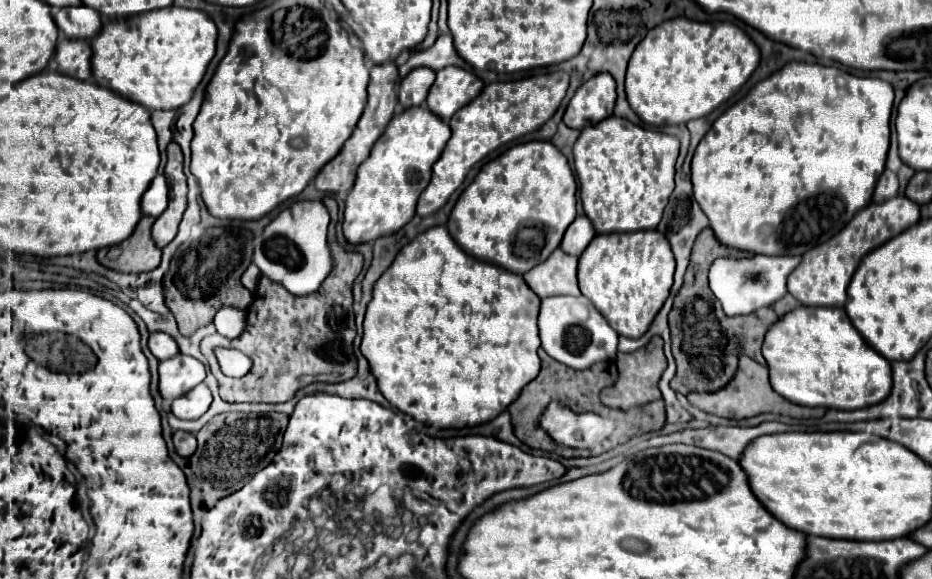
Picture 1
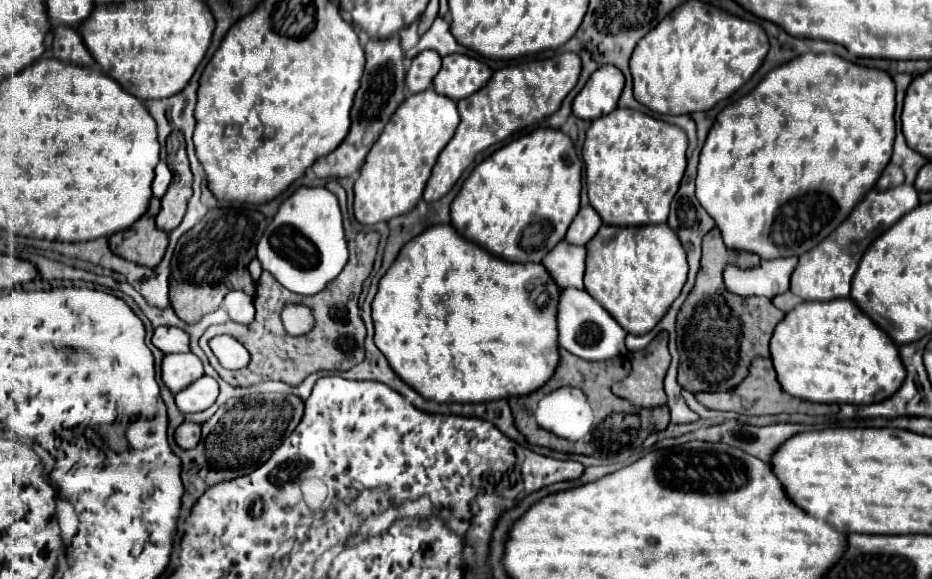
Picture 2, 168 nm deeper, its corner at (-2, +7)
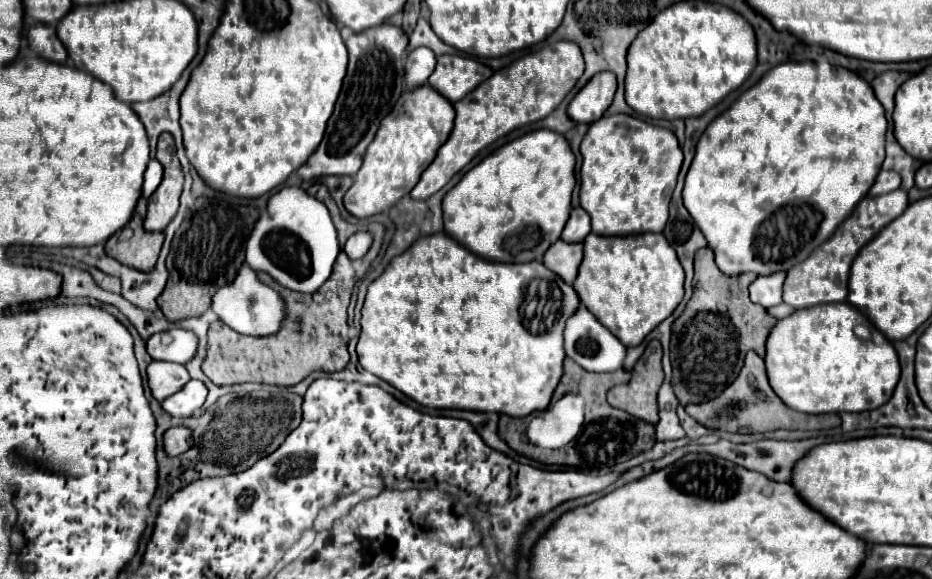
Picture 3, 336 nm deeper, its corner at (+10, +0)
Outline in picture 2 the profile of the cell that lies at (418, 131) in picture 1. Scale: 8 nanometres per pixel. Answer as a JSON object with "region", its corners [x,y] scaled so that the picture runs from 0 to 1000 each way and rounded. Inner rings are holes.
{"region":[[[464,154],[440,164],[421,199],[416,216],[412,219],[412,230],[406,237],[397,264],[393,268],[393,278],[386,292],[386,306],[380,316],[380,375],[388,389],[403,389],[408,382],[418,382],[421,375],[429,375],[440,368],[448,347],[453,344],[453,330],[457,323],[457,313],[464,299],[464,288],[472,268],[472,261],[481,250],[485,240],[489,219],[491,219],[491,192],[489,178],[483,171],[476,171],[476,164],[468,164]]]}

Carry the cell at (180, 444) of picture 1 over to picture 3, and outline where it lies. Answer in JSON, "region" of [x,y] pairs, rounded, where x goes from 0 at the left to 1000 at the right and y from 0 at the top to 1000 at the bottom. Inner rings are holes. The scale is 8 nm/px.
{"region":[[[187,736],[176,746],[176,781],[180,788],[197,784],[206,774],[206,743],[200,736]]]}

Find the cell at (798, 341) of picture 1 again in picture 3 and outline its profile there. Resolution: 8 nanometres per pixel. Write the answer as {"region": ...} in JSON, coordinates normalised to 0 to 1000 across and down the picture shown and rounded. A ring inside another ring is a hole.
{"region":[[[912,522],[878,525],[873,532],[854,535],[845,549],[835,553],[822,587],[822,639],[833,684],[850,708],[865,715],[940,708],[957,687],[966,653],[966,625],[957,591]],[[918,560],[927,560],[933,566],[936,577],[931,587],[923,587],[916,577]]]}

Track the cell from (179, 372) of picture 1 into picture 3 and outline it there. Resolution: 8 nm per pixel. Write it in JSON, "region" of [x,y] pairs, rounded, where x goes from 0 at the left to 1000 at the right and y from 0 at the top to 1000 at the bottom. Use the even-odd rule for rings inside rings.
{"region":[[[163,622],[157,636],[157,646],[159,646],[159,667],[163,674],[163,684],[170,694],[176,694],[180,684],[195,674],[197,663],[204,656],[195,629],[185,629],[174,622]]]}

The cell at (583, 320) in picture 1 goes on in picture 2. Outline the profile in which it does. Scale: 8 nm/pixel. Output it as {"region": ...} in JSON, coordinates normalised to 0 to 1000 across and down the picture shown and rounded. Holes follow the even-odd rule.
{"region":[[[605,499],[601,506],[599,520],[599,592],[614,613],[629,620],[629,623],[648,623],[665,613],[665,596],[667,596],[667,613],[674,613],[674,603],[670,596],[672,572],[665,568],[665,561],[657,551],[657,544],[631,506],[622,499]]]}

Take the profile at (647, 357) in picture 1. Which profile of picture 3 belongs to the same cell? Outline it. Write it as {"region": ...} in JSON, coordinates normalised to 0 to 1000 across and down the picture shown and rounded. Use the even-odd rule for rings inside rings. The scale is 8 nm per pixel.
{"region":[[[700,587],[693,598],[689,618],[682,625],[678,639],[678,656],[674,663],[659,667],[652,677],[652,694],[655,701],[672,708],[674,715],[704,736],[706,732],[704,680],[710,660],[712,660],[710,598],[706,587]]]}

